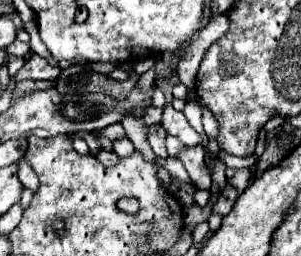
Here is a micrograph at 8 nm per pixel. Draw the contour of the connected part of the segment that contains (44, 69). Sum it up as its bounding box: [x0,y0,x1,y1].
[16,55,62,81]

